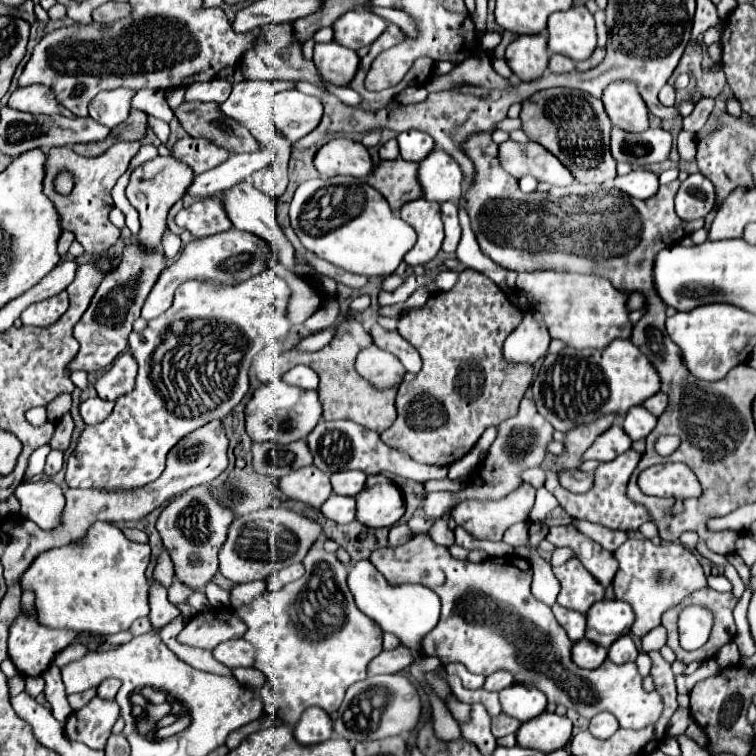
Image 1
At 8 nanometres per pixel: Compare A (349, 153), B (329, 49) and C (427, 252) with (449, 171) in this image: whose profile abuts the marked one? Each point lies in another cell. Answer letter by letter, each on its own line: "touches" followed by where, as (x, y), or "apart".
A: apart
B: apart
C: touches (431, 200)

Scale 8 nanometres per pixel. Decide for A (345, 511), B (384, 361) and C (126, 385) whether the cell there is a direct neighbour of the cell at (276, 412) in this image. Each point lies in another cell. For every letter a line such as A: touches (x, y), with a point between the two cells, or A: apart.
A: apart
B: apart
C: apart

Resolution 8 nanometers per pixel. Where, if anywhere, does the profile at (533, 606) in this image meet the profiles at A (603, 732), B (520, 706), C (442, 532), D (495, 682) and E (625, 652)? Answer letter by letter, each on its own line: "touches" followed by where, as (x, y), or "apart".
A: touches (611, 713)
B: touches (534, 686)
C: touches (435, 542)
D: touches (503, 670)
E: touches (619, 664)

